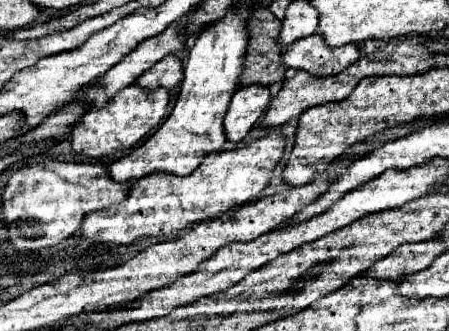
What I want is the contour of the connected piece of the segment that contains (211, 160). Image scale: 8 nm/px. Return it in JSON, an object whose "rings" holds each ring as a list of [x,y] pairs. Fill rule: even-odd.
{"rings":[[[271,130],[267,136],[233,150],[209,154],[199,168],[189,176],[149,174],[131,184],[127,200],[119,206],[109,206],[87,214],[81,226],[81,236],[105,244],[129,244],[141,236],[169,236],[185,226],[215,218],[231,208],[251,202],[269,184],[275,164],[283,158],[285,140]]]}

